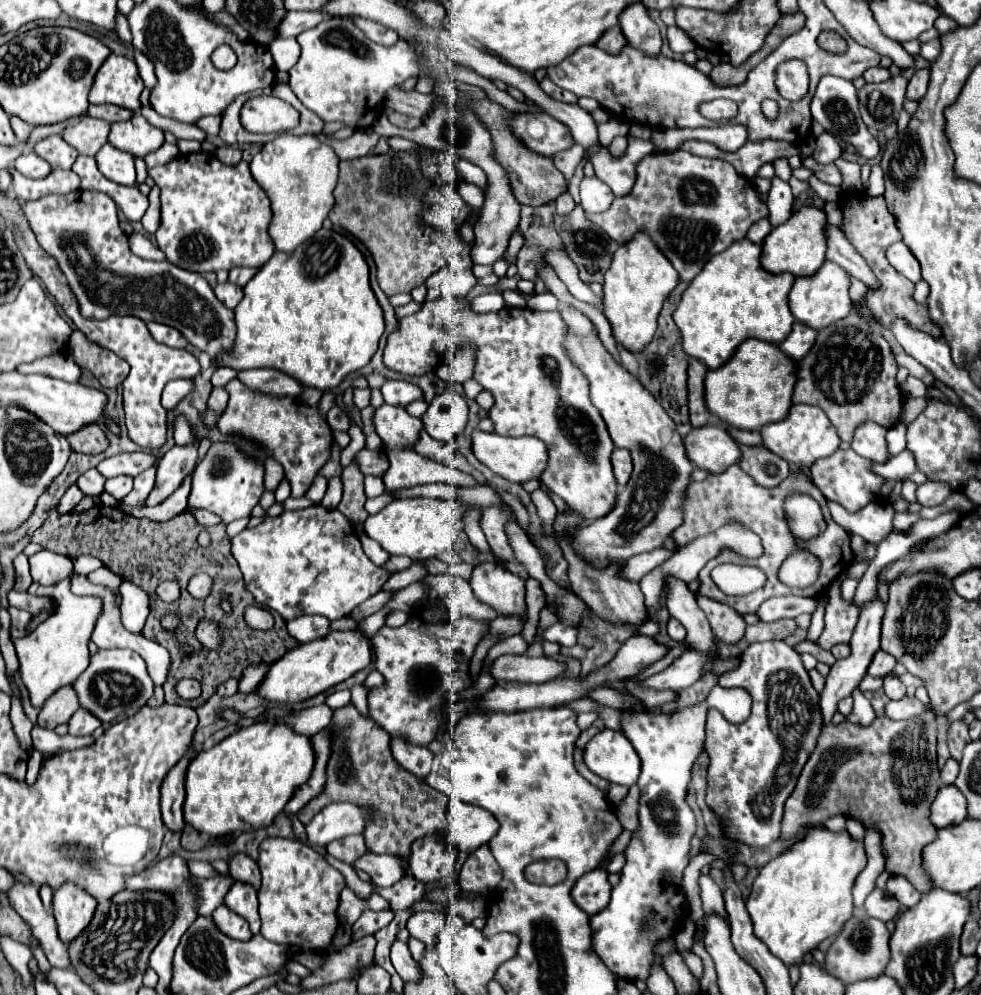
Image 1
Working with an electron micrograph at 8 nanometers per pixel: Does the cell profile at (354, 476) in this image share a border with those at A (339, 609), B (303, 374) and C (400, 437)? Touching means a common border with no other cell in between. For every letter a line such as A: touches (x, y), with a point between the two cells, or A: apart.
A: touches (346, 518)
B: apart
C: apart

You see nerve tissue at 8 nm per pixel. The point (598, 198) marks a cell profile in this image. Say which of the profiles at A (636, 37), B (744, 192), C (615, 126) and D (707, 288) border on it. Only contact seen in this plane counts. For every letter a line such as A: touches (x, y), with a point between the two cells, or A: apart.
A: apart
B: touches (601, 211)
C: apart
D: apart

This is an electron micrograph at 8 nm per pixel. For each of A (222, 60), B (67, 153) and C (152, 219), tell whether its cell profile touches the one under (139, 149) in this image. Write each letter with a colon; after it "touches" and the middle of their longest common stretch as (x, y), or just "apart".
A: apart
B: apart
C: apart

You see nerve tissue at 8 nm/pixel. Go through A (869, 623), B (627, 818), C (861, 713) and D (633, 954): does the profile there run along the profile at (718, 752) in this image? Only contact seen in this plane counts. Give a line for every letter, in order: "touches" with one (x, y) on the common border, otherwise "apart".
A: touches (820, 709)
B: apart
C: apart
D: touches (722, 713)

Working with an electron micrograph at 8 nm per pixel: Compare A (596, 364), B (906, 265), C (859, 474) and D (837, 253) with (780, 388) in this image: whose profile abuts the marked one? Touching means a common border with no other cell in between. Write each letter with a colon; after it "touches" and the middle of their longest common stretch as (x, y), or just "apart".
A: apart
B: apart
C: apart
D: apart

